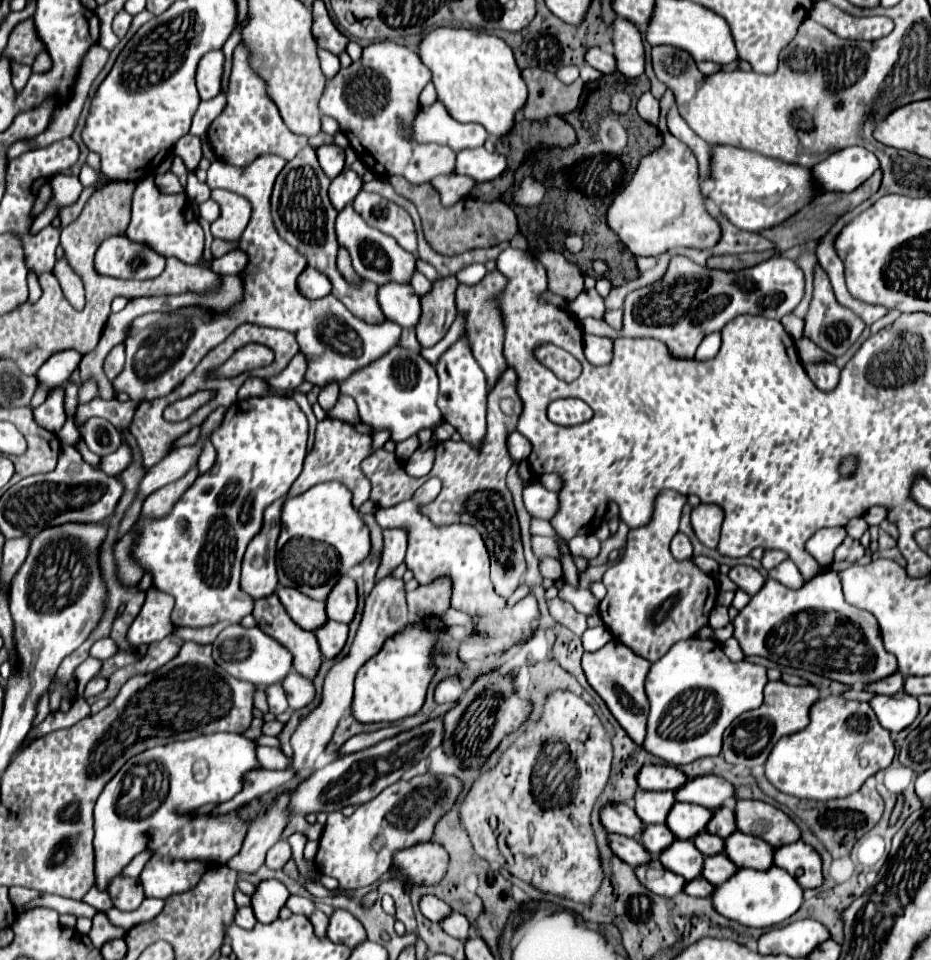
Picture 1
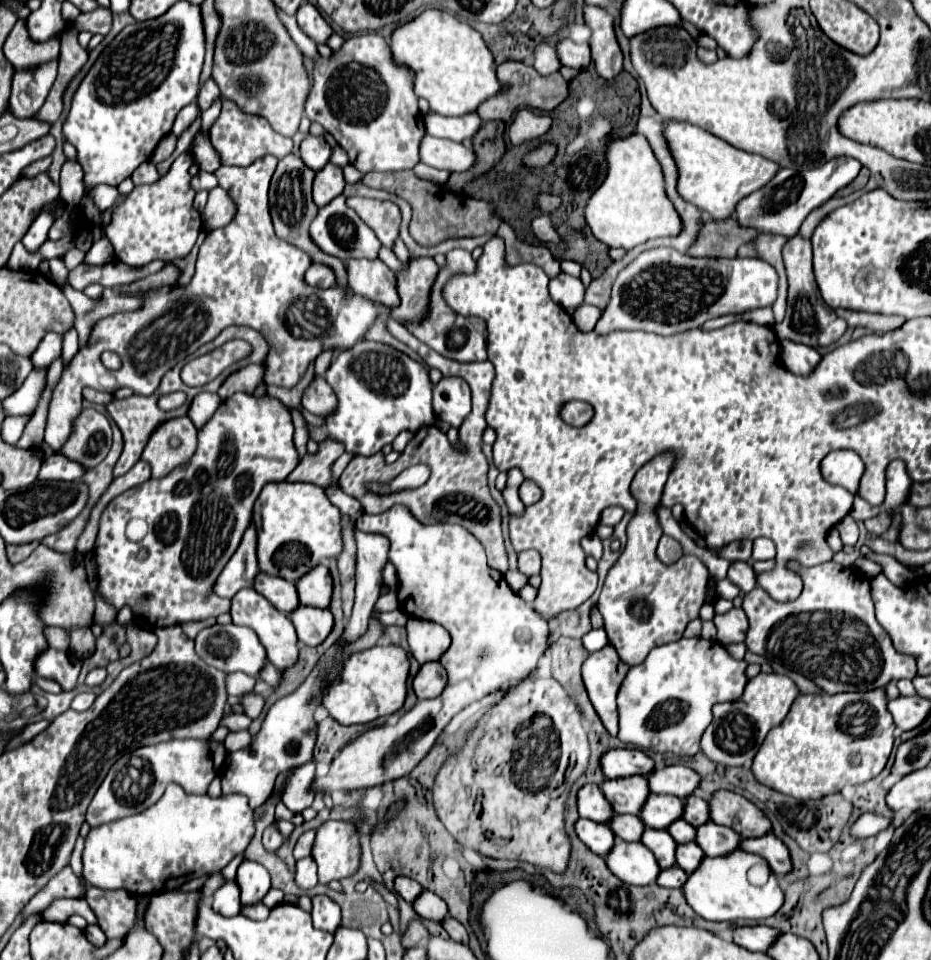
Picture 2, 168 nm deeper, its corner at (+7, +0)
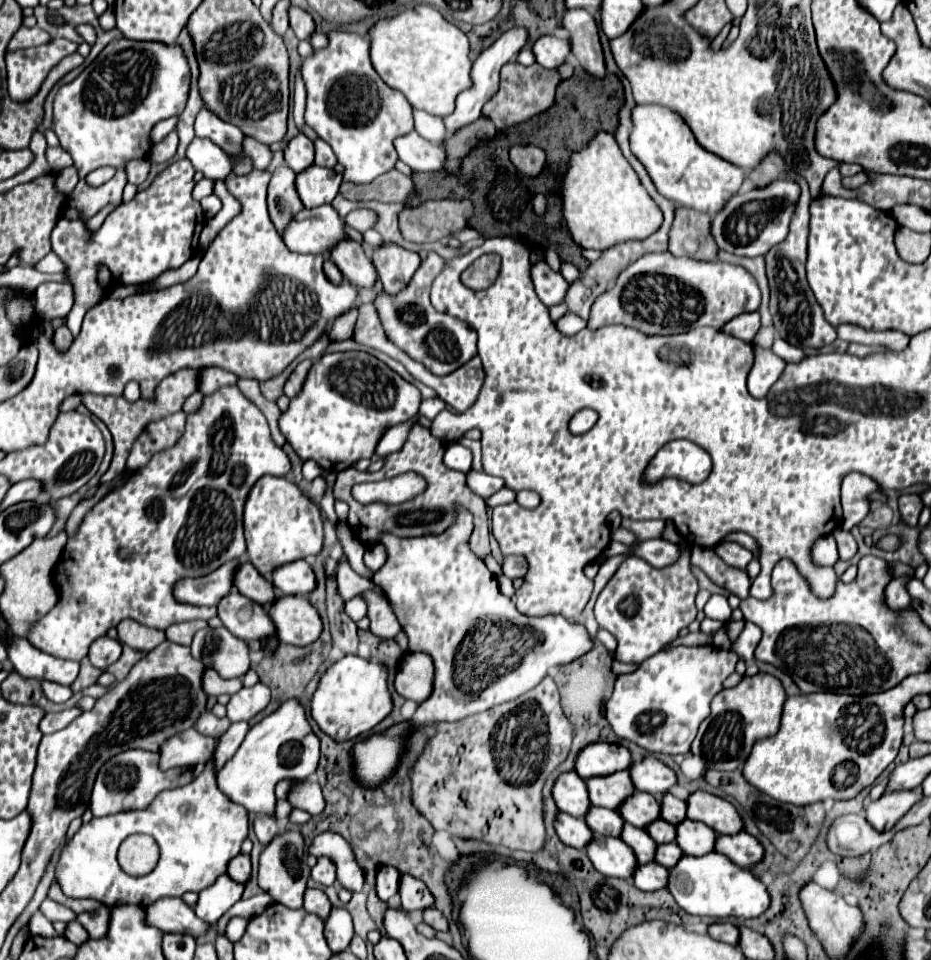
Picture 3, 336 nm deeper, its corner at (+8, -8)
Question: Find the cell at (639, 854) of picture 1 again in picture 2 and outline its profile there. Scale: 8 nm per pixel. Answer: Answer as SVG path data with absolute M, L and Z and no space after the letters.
M579 817L577 823L575 823L575 833L593 853L597 853L601 857L615 843L613 831L609 831L609 827L605 823L595 823L595 821Z

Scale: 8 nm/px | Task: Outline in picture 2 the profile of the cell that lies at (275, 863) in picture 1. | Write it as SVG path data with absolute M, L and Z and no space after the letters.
M269 825L265 831L263 831L263 845L267 847L267 851L277 851L283 843L283 835L279 833L279 829L275 825Z

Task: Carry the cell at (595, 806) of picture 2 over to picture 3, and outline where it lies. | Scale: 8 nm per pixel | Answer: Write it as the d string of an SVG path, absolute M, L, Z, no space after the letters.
M574 771L560 775L560 779L554 785L554 801L560 811L584 819L584 811L592 803L588 803L588 791L582 777L578 777Z

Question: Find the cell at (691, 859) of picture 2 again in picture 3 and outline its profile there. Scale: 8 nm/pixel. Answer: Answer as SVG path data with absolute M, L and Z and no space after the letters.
M666 843L666 845L658 845L656 851L656 861L668 869L672 869L680 859L684 857L684 853L680 851L680 847L676 843Z

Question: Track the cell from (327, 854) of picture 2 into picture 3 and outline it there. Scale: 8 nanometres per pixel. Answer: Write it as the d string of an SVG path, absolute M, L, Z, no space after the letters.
M318 857L318 863L312 869L312 875L310 877L314 881L326 885L326 887L328 885L334 885L336 883L336 867L334 867L334 863L328 857Z

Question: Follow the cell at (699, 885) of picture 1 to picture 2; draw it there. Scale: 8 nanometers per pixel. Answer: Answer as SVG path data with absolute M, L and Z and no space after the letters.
M669 867L669 869L661 869L659 871L659 875L657 875L657 885L661 885L661 887L669 887L669 889L673 889L673 887L681 887L681 883L685 883L685 879L687 879L687 873L685 871L681 871L681 867Z

